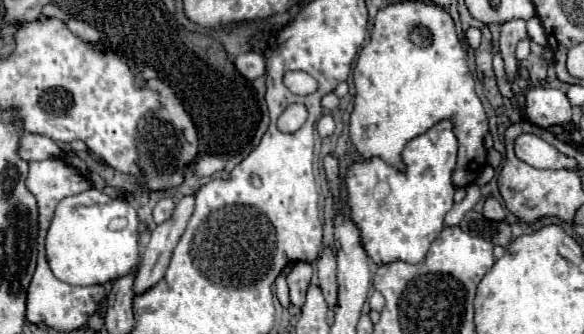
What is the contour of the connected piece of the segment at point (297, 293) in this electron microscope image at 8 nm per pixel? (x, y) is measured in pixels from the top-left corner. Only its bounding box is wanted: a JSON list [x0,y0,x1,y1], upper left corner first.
[287,263,313,307]

